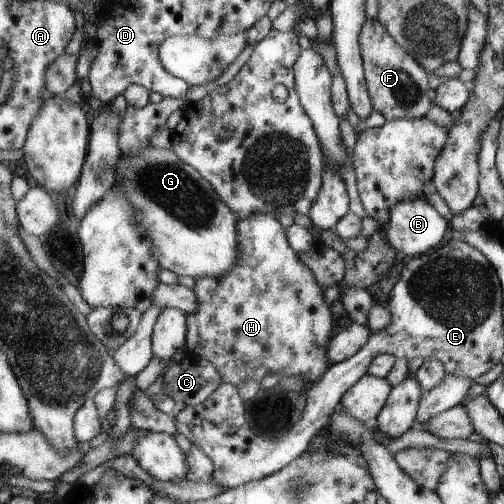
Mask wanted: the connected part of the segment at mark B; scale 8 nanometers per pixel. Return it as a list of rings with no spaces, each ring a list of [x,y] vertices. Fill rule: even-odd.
[[[422,195],[421,197],[413,197],[395,203],[391,207],[389,219],[382,233],[389,247],[406,257],[414,257],[440,246],[441,238],[445,236],[445,230],[448,229],[449,223],[439,216],[431,203]]]

